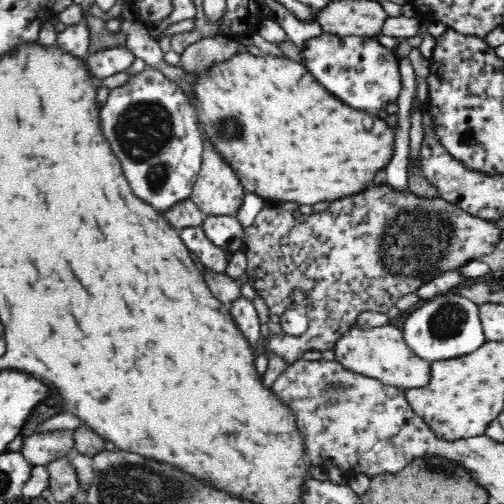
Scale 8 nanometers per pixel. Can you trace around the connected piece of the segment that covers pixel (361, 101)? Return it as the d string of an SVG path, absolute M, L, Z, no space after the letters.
M322 32L318 36L306 38L300 44L300 52L306 70L314 76L314 79L331 95L352 108L376 114L378 110L386 109L386 106L394 102L399 95L398 61L395 54L381 43L378 34L340 36Z

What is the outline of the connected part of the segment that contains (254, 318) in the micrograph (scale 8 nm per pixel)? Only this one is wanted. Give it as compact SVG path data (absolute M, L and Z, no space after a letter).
M240 294L230 302L228 307L244 336L252 344L256 344L262 336L260 327L264 320L260 319L260 313L257 311L255 304L252 304L252 300Z

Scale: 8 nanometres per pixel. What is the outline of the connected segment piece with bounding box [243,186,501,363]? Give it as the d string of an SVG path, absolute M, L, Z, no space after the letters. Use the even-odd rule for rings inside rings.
M387 186L370 188L366 192L362 190L358 194L334 200L328 210L310 216L302 214L298 218L273 201L265 201L254 224L245 230L243 248L248 257L247 282L265 298L271 310L266 352L276 351L292 363L302 359L302 355L309 350L334 350L338 336L356 324L362 311L387 313L400 297L416 291L418 286L438 272L458 268L473 257L493 253L500 241L500 229L501 224L491 224L471 216L440 198L421 200L409 191L397 194ZM296 290L300 290L308 302L301 309L308 317L308 329L300 336L287 334L280 324L284 312L296 308Z

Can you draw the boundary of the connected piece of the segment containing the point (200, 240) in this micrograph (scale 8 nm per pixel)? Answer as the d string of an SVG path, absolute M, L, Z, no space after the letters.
M191 227L179 231L184 245L195 253L203 266L218 273L226 273L229 267L231 252L212 243L210 237L201 227Z

